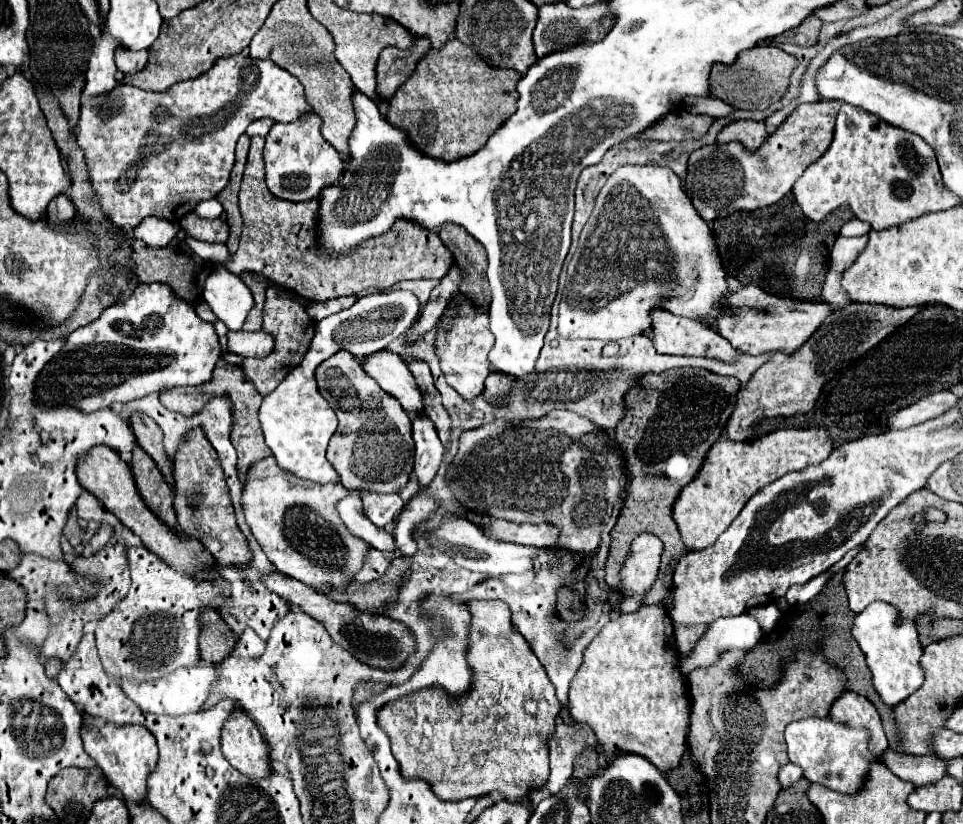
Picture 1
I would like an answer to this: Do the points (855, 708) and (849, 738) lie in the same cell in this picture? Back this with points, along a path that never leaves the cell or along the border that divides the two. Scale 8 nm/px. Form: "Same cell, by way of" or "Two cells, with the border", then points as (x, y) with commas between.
Two cells, with the border (828, 716), (830, 721), (838, 725), (845, 725), (850, 729), (865, 729), (868, 731), (868, 749), (876, 757), (883, 756)

